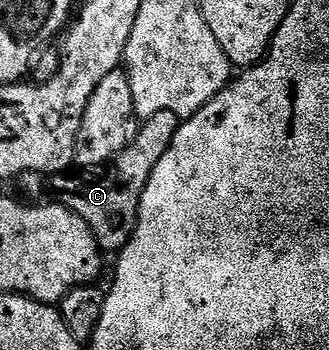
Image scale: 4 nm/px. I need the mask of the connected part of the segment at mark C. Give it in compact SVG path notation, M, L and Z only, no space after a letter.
M155 112L155 116L140 123L132 144L112 160L77 172L81 174L66 172L52 175L48 179L48 189L53 189L53 194L57 197L54 199L71 212L75 212L89 225L102 251L119 252L131 240L137 227L143 192L147 188L153 169L159 164L159 160L163 160L163 152L171 148L175 132L181 123L182 119L175 112Z

